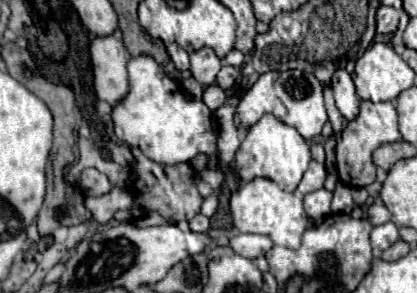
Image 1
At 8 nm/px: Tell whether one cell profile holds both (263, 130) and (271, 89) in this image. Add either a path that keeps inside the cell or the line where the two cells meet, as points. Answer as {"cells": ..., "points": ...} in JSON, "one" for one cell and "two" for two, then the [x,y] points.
{"cells":"two","points":[[244,133],[250,131],[264,115],[270,114],[276,117],[278,121],[294,127],[306,141],[311,143]]}

